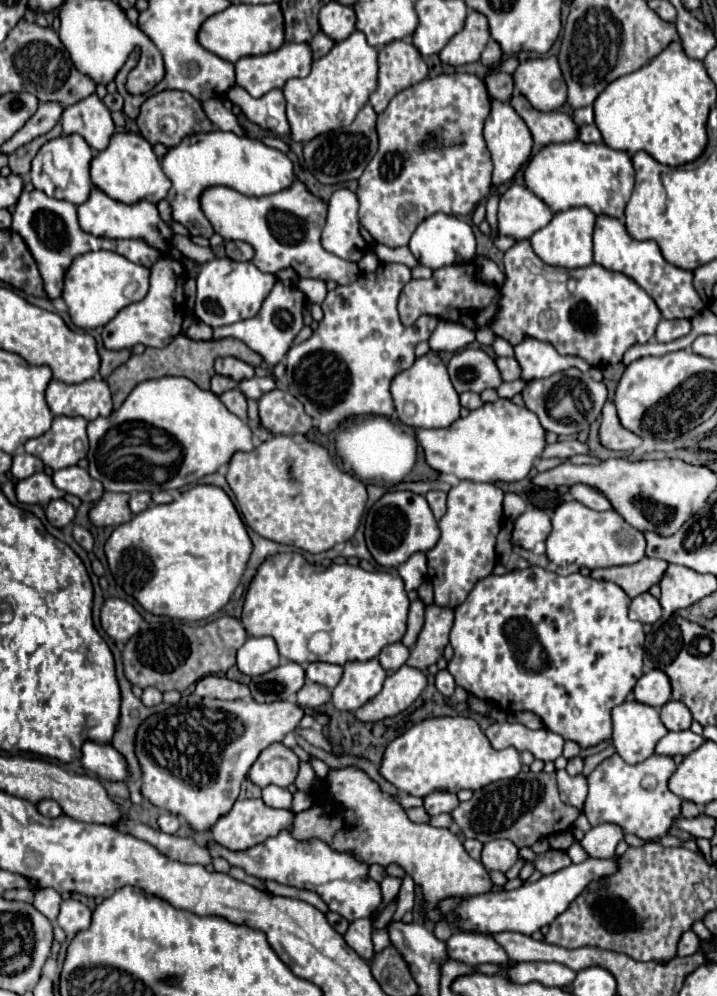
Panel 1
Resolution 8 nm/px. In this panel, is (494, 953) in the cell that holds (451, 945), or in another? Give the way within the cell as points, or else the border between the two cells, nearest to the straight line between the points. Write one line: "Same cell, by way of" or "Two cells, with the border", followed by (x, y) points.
Same cell, by way of (460, 942)

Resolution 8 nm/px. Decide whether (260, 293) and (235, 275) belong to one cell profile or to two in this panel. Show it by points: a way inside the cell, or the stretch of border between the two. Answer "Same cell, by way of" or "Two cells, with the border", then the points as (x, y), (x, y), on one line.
Same cell, by way of (248, 287)

